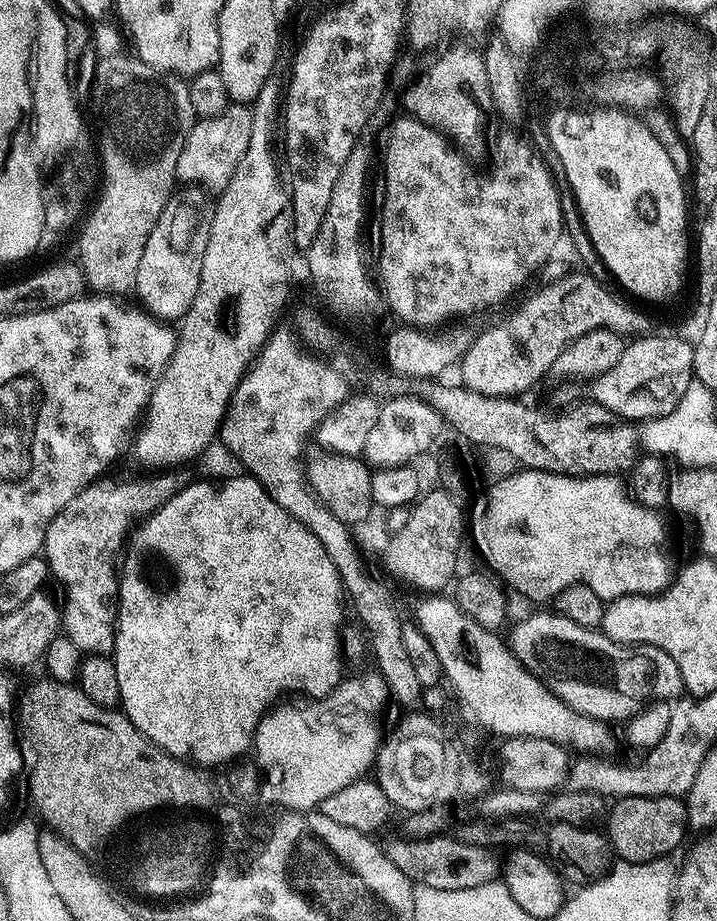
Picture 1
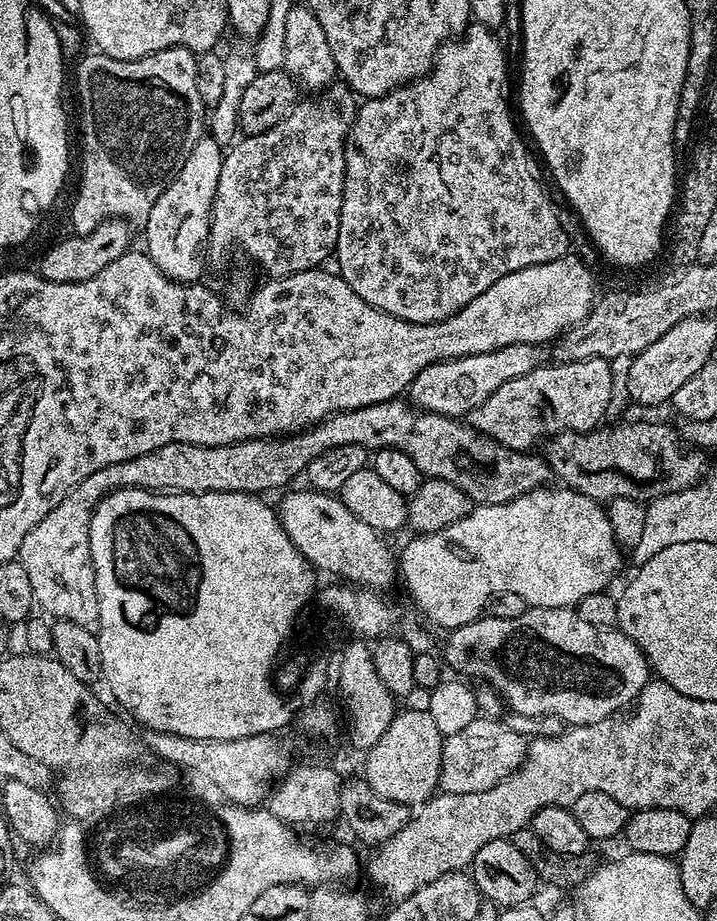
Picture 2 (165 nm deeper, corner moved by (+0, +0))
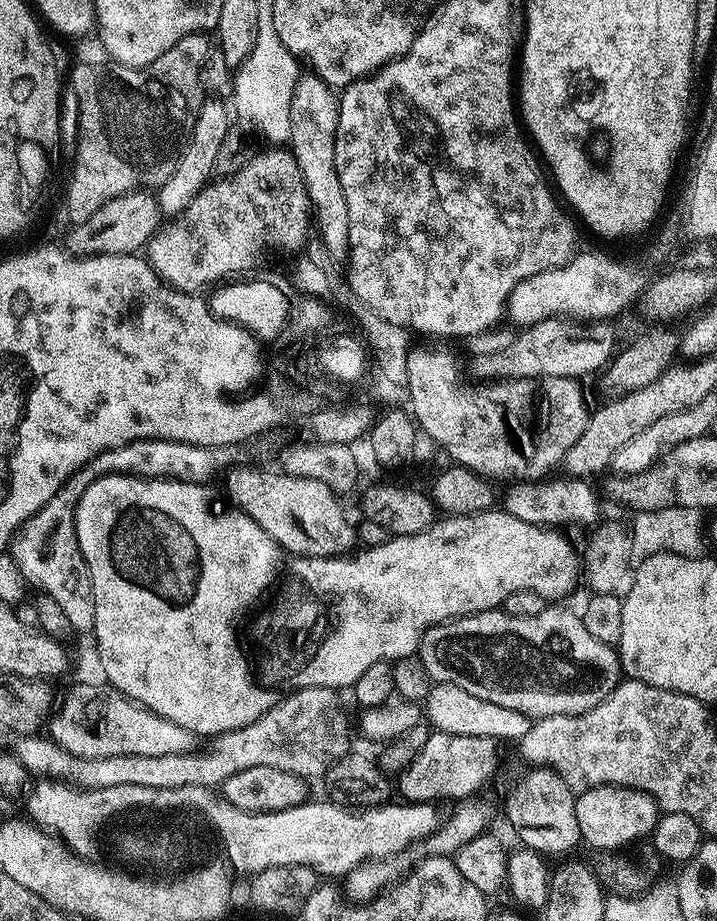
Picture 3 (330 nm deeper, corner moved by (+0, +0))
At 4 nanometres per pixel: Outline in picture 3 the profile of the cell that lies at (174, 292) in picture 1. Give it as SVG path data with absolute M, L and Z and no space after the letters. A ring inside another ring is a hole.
M208 98L200 105L194 122L194 130L188 135L188 144L184 148L184 153L180 155L174 174L170 174L170 178L166 178L163 184L159 185L158 199L161 213L181 212L203 188L209 185L213 179L214 158L217 157L223 138L230 132L228 116L230 120L230 108L223 99Z

